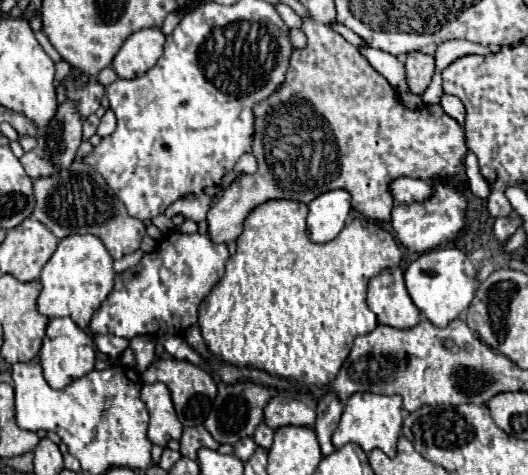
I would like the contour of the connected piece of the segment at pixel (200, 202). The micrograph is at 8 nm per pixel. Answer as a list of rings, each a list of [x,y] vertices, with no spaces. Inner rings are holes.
[[[191,194],[191,196],[185,196],[185,198],[177,200],[177,202],[173,202],[173,204],[165,210],[165,216],[167,216],[167,218],[173,218],[173,216],[181,214],[181,216],[185,216],[187,220],[193,220],[193,222],[199,224],[199,222],[205,220],[205,214],[207,214],[207,210],[211,208],[213,202],[215,202],[213,196],[207,196],[207,194],[195,196],[195,194]]]

